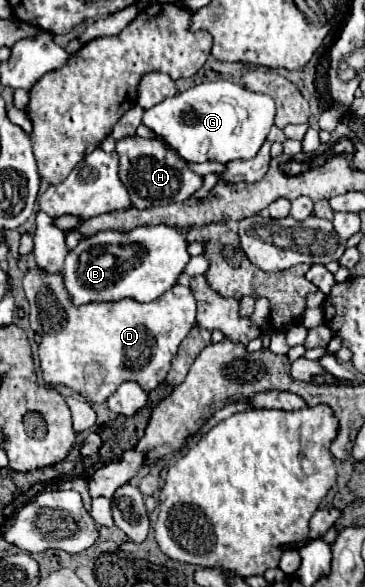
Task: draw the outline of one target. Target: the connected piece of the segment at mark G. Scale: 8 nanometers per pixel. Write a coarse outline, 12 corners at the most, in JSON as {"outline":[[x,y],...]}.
{"outline":[[228,80],[146,110],[188,162],[250,160],[274,100]]}

